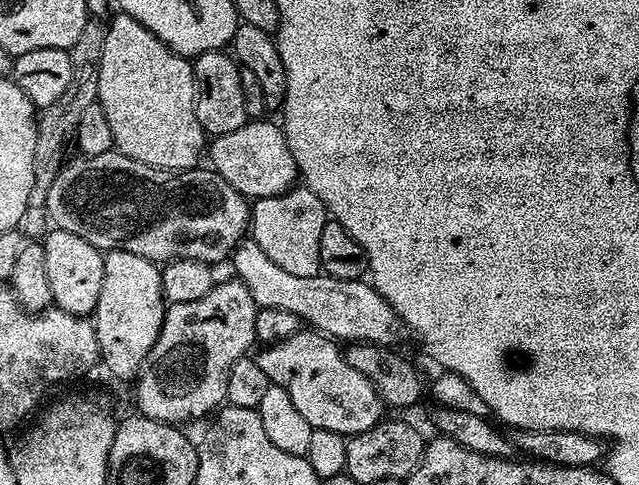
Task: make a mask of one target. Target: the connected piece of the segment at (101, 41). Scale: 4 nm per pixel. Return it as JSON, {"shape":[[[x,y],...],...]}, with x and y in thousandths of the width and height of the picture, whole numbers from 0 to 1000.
{"shape":[[[138,41],[133,64],[121,89],[108,105],[111,111],[111,136],[114,138],[114,163],[108,163],[108,179],[95,204],[66,219],[59,227],[55,260],[58,262],[58,303],[52,303],[52,394],[45,402],[45,419],[39,427],[39,443],[33,458],[33,472],[44,491],[61,493],[75,478],[74,454],[74,404],[77,386],[83,386],[83,369],[97,353],[106,330],[105,305],[113,305],[121,254],[127,254],[127,237],[138,221],[150,214],[155,204],[155,132],[158,130],[158,97],[164,97],[164,60],[153,41]]]}

